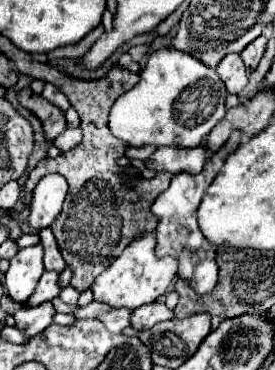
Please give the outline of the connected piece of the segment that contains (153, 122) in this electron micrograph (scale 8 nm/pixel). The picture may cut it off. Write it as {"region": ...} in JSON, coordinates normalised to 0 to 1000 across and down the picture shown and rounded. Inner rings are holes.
{"region":[[[593,127],[535,154],[505,224],[447,251],[404,289],[396,349],[440,381],[513,392],[731,392],[753,359],[818,316],[818,230],[775,181],[745,181],[709,149],[673,149],[636,127]]]}

